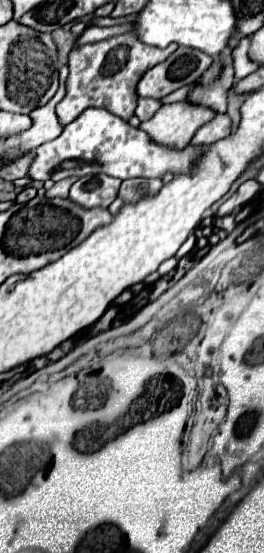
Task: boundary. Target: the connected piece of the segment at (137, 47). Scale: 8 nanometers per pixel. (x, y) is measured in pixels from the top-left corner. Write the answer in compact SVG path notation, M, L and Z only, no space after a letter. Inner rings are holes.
M120 34L96 44L86 44L70 52L70 74L66 82L66 96L58 102L56 114L60 124L66 126L76 120L86 108L106 108L108 112L120 116L122 120L130 120L138 106L136 84L144 76L146 70L164 62L178 46L172 44L160 49L154 46L144 46L144 42L136 42L136 34Z

